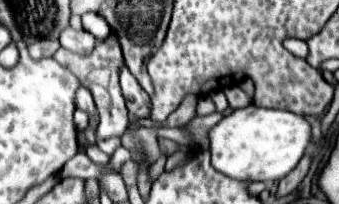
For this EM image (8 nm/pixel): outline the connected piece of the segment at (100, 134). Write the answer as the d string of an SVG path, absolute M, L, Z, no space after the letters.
M112 34L112 40L106 44L96 44L92 54L88 54L88 56L80 56L66 48L60 48L54 54L54 58L60 64L64 64L66 68L70 68L82 80L82 86L92 90L92 96L94 96L94 102L96 102L98 114L100 114L96 138L98 140L106 140L106 138L114 138L114 136L120 138L128 128L128 110L124 106L124 98L120 92L120 84L118 84L118 68L122 66L122 52L120 52L120 44L118 44L116 36Z

